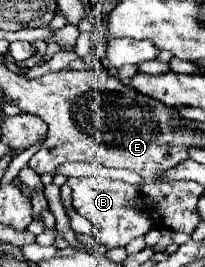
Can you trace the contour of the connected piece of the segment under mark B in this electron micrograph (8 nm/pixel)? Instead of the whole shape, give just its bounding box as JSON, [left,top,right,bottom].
[67,177,155,249]

